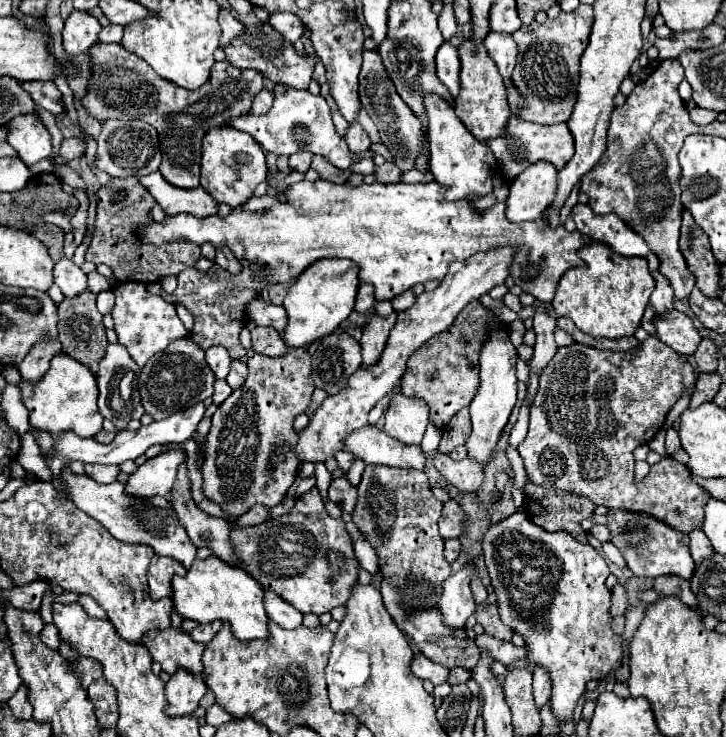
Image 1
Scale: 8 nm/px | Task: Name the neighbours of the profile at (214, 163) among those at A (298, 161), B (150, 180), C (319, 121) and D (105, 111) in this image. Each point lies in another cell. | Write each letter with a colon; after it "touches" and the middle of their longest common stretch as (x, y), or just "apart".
A: apart
B: touches (209, 194)
C: touches (249, 134)
D: touches (201, 150)

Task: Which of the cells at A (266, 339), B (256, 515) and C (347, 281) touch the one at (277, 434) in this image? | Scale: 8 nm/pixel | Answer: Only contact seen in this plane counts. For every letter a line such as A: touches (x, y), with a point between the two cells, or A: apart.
A: touches (271, 356)
B: touches (251, 507)
C: touches (297, 348)

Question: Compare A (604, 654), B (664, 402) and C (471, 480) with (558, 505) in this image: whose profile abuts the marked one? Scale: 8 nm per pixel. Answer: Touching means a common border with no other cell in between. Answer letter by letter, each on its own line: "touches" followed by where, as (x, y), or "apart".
A: touches (551, 531)
B: touches (563, 490)
C: apart

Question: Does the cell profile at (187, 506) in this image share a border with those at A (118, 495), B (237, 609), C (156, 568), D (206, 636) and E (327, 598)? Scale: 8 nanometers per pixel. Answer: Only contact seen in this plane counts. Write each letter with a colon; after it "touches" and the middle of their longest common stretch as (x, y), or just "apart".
A: touches (181, 523)
B: touches (225, 560)
C: apart
D: apart
E: touches (230, 545)

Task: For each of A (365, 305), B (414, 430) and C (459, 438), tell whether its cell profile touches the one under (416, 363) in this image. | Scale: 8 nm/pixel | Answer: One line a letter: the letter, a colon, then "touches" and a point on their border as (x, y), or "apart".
A: apart
B: touches (419, 398)
C: touches (454, 414)

